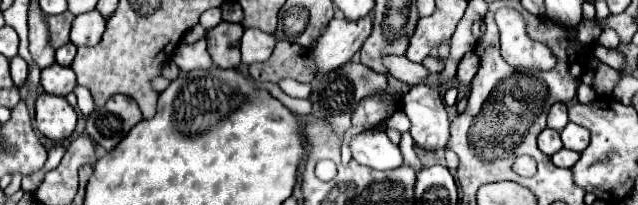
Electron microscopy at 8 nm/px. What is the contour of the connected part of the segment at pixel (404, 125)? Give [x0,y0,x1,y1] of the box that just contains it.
[385,108,411,132]

